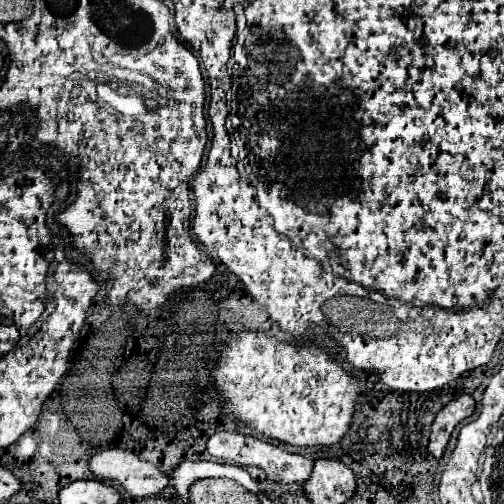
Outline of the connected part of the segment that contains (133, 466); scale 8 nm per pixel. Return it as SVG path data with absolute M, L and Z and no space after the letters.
M107 449L93 455L89 469L97 479L117 481L133 497L159 495L169 485L169 477L163 475L159 467L141 461L125 449Z

